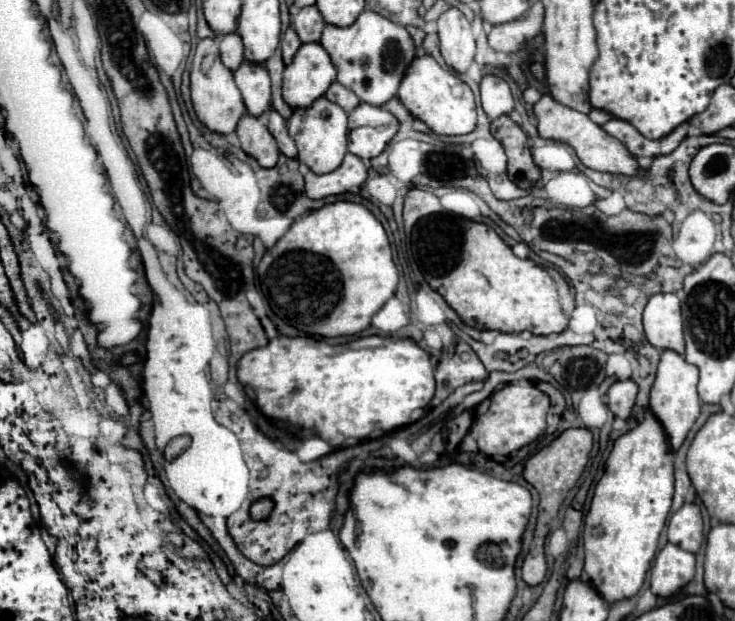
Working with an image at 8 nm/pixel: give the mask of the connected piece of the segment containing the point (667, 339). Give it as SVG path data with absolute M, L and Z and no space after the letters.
M654 294L648 298L644 310L644 330L654 348L684 354L682 314L676 294Z

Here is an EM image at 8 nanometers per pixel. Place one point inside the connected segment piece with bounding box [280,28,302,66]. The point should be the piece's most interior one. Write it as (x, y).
(290, 43)

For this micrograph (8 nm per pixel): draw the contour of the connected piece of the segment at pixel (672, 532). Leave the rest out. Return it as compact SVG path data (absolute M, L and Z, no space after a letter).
M684 504L678 512L672 514L668 522L668 542L674 542L686 552L696 554L704 540L702 514L696 504Z

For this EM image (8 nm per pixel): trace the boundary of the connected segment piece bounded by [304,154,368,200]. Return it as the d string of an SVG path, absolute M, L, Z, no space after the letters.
M346 154L344 162L340 168L328 174L304 174L306 182L306 196L312 200L328 198L328 196L338 196L344 192L350 192L352 188L358 188L366 182L368 178L368 168L362 164L362 160L354 154Z

